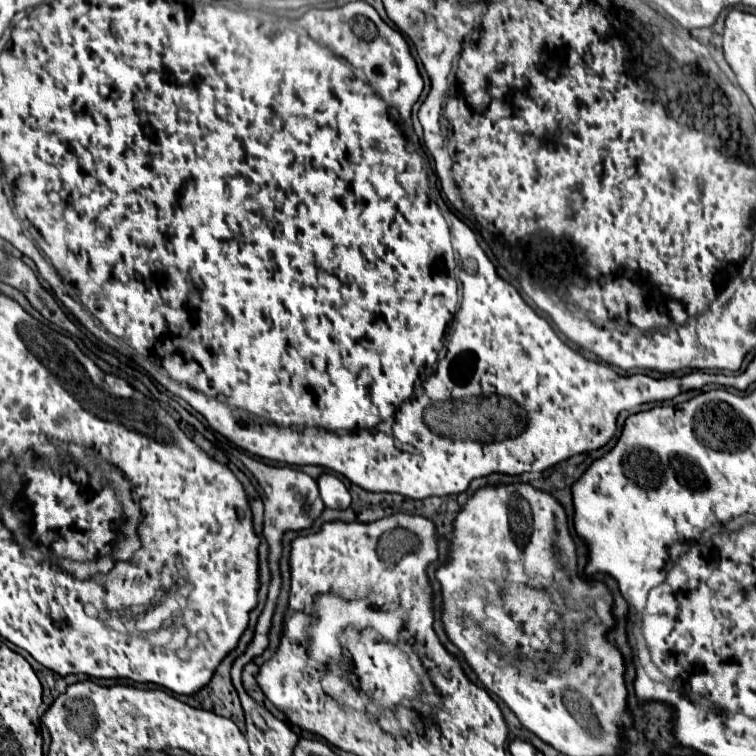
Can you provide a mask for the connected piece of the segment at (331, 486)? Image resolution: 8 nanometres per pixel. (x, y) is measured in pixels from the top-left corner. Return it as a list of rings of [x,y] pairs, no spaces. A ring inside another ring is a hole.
[[[321,474],[319,480],[319,490],[321,490],[321,498],[325,502],[327,508],[335,508],[335,510],[343,510],[349,508],[351,504],[351,496],[349,490],[345,488],[345,484],[333,476],[333,474]]]

